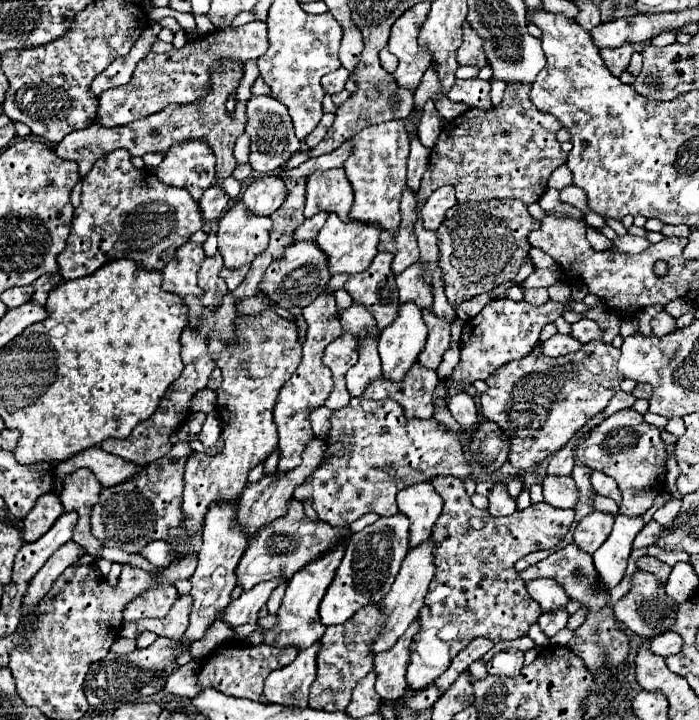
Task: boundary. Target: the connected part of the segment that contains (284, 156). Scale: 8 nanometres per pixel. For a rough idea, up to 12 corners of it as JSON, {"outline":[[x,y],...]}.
{"outline":[[268,94],[246,102],[250,166],[276,174],[300,150],[288,108]]}

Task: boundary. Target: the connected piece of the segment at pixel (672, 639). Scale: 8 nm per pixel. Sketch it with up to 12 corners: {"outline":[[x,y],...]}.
{"outline":[[664,632],[652,640],[652,652],[672,656],[682,650],[676,632]]}

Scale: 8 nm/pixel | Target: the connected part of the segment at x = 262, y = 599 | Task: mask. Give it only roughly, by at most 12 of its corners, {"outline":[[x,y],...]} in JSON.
{"outline":[[272,578],[242,592],[226,608],[224,620],[236,628],[256,624],[270,592],[284,584]]}

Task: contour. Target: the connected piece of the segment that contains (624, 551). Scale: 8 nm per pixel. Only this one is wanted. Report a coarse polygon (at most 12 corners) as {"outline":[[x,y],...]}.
{"outline":[[618,514],[594,552],[606,588],[624,578],[642,516]]}

